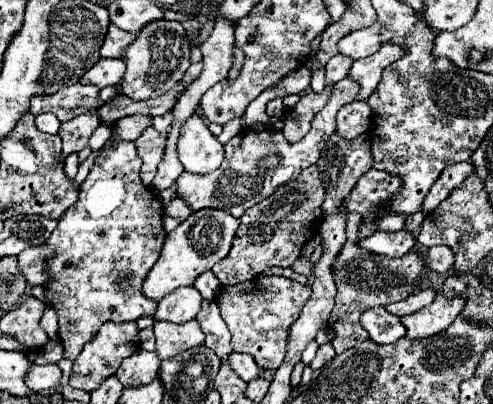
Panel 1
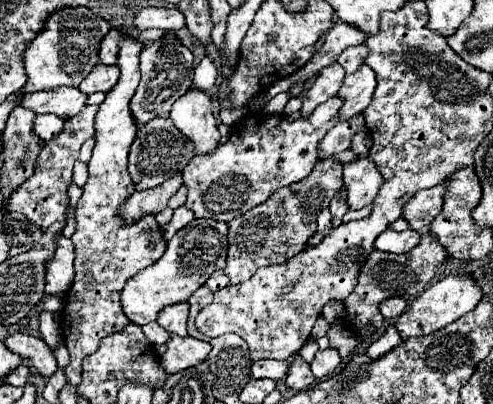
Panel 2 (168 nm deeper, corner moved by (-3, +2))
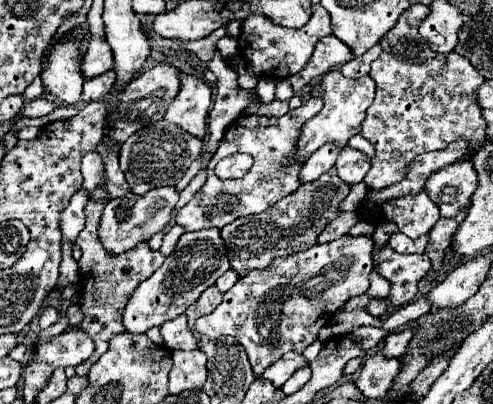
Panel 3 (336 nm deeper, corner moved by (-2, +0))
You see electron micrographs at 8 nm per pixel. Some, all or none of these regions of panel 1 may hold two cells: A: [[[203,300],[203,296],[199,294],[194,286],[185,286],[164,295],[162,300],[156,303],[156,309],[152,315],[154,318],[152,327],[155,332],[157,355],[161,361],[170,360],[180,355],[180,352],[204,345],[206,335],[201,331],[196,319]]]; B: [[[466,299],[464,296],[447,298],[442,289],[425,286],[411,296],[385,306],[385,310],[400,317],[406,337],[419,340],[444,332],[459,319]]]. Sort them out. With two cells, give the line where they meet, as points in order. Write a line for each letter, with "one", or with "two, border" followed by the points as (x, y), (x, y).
A: two, border (195, 319), (193, 318), (184, 323), (173, 323), (163, 320), (154, 321)
B: two, border (436, 289), (429, 303), (412, 313), (400, 317)

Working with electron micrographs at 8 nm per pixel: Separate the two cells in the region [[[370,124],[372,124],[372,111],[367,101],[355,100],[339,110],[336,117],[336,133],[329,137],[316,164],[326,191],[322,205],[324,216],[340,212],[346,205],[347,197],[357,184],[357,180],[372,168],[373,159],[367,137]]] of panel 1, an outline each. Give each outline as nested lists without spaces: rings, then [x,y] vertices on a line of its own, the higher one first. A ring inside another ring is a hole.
[[[355,100],[343,106],[336,117],[336,134],[344,140],[354,140],[367,135],[372,124],[372,111],[367,101]]]
[[[333,133],[325,144],[320,160],[316,165],[319,168],[320,180],[326,191],[322,205],[323,215],[336,214],[346,205],[347,197],[351,193],[351,189],[357,184],[357,180],[372,168],[373,159],[367,135],[361,135],[357,139],[348,141]]]

